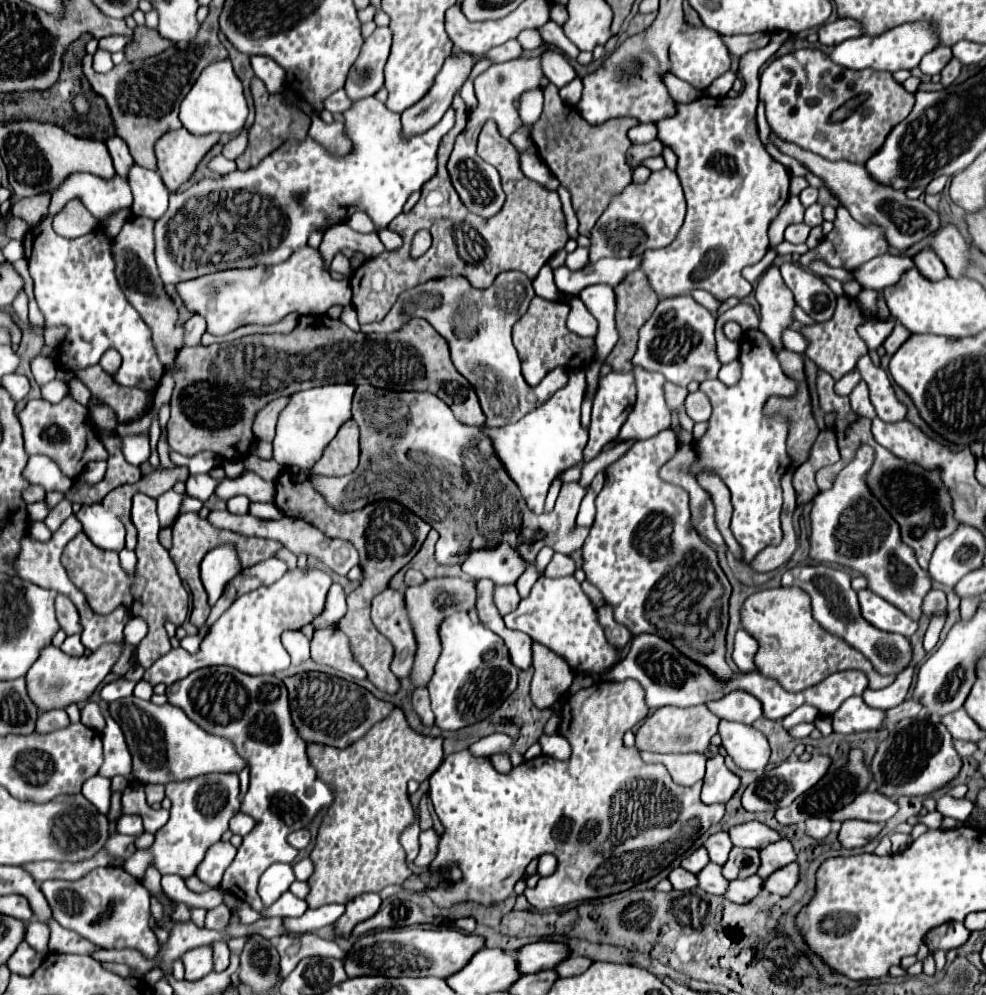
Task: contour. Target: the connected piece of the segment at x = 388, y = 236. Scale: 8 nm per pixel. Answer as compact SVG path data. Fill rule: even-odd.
M387 228L379 232L379 238L388 251L397 250L401 248L401 244L403 244L403 242L401 242L401 236L395 234L395 232L391 232L391 230L387 230Z

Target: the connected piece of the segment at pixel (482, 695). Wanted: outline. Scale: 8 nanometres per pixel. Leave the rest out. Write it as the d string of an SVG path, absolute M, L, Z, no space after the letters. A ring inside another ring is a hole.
M467 612L447 616L439 626L439 636L441 656L435 664L433 680L427 684L431 710L441 730L459 730L489 718L515 692L519 670L511 664L503 640L483 624L471 622Z

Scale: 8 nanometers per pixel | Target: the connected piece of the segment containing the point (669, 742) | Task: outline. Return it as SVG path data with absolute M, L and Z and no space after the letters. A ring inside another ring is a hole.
M663 706L655 714L647 716L643 726L635 734L635 746L638 750L649 752L703 752L705 756L711 756L709 738L717 734L719 718L715 718L705 706L689 706L689 708L677 708L677 706Z

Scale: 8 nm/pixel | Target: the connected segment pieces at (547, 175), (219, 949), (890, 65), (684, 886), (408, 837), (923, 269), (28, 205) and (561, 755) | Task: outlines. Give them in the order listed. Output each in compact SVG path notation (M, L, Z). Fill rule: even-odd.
M531 146L527 150L521 150L519 152L519 162L521 162L521 172L529 180L539 182L547 190L557 190L559 188L559 180L549 172L549 168L541 160L541 156L539 156L539 152L537 152L535 146Z
M225 942L213 944L213 970L223 972L229 966L229 948Z
M905 24L905 26L893 28L889 32L883 32L881 36L849 38L849 40L837 44L829 56L833 62L837 62L845 68L853 68L853 70L873 68L873 70L897 72L897 70L915 68L921 62L921 56L925 56L925 52L931 52L937 46L939 46L939 40L927 24Z
M673 866L671 872L669 872L669 876L667 876L667 880L669 880L671 886L677 888L677 890L689 890L689 888L695 888L695 886L697 886L695 874L685 872L681 866Z
M419 822L407 826L407 828L401 832L401 846L403 846L405 852L407 852L407 860L409 860L409 864L415 860L415 856L417 856L417 852L419 852L419 842L417 842L419 832L421 832Z
M921 250L913 256L913 262L919 268L919 272L929 280L941 280L947 276L945 264L941 264L941 258L933 250Z
M48 192L39 194L39 196L29 196L29 198L21 198L11 206L13 216L23 218L29 226L35 226L37 222L41 222L48 215L48 208L51 195Z
M541 736L539 744L543 748L543 754L557 758L557 760L569 760L571 746L563 736Z

